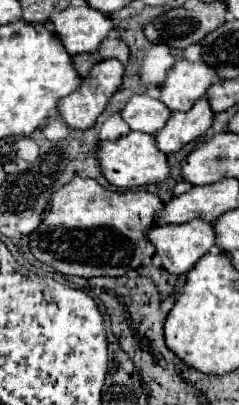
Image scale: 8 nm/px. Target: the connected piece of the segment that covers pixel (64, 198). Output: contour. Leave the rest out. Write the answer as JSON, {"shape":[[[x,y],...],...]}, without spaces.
{"shape":[[[75,177],[75,181],[67,183],[63,189],[51,197],[51,213],[43,217],[43,223],[39,229],[35,229],[29,237],[31,253],[55,267],[63,275],[77,275],[77,277],[123,277],[127,271],[135,271],[145,261],[153,259],[155,247],[149,241],[147,233],[157,225],[157,213],[163,211],[163,201],[149,193],[149,191],[125,191],[117,193],[111,189],[105,189],[93,179]]]}

